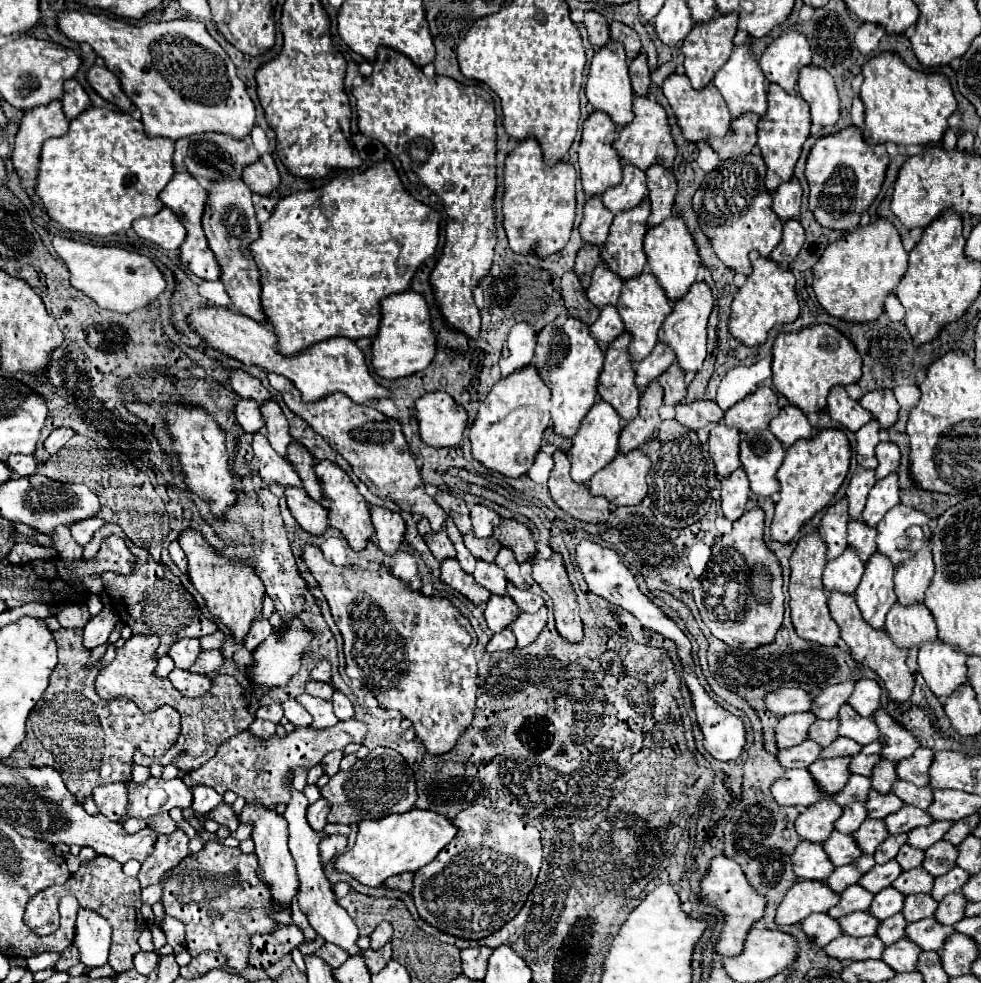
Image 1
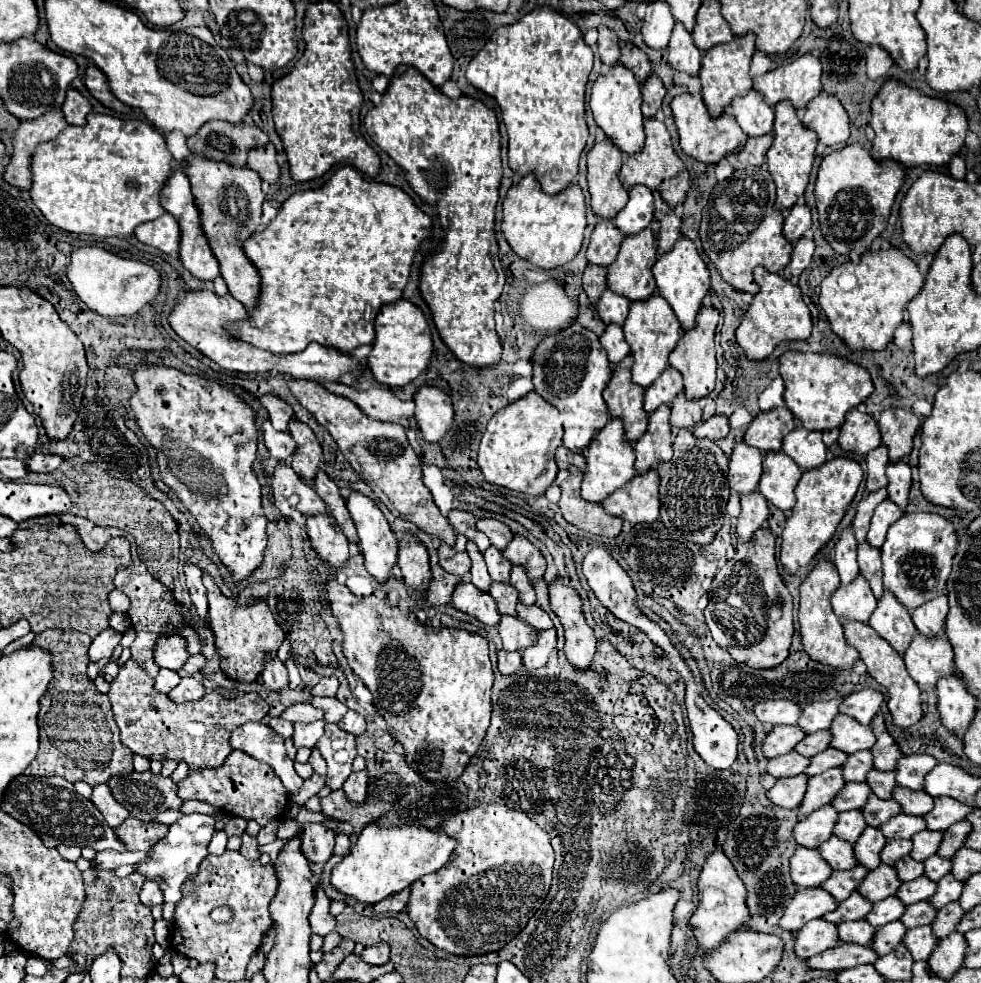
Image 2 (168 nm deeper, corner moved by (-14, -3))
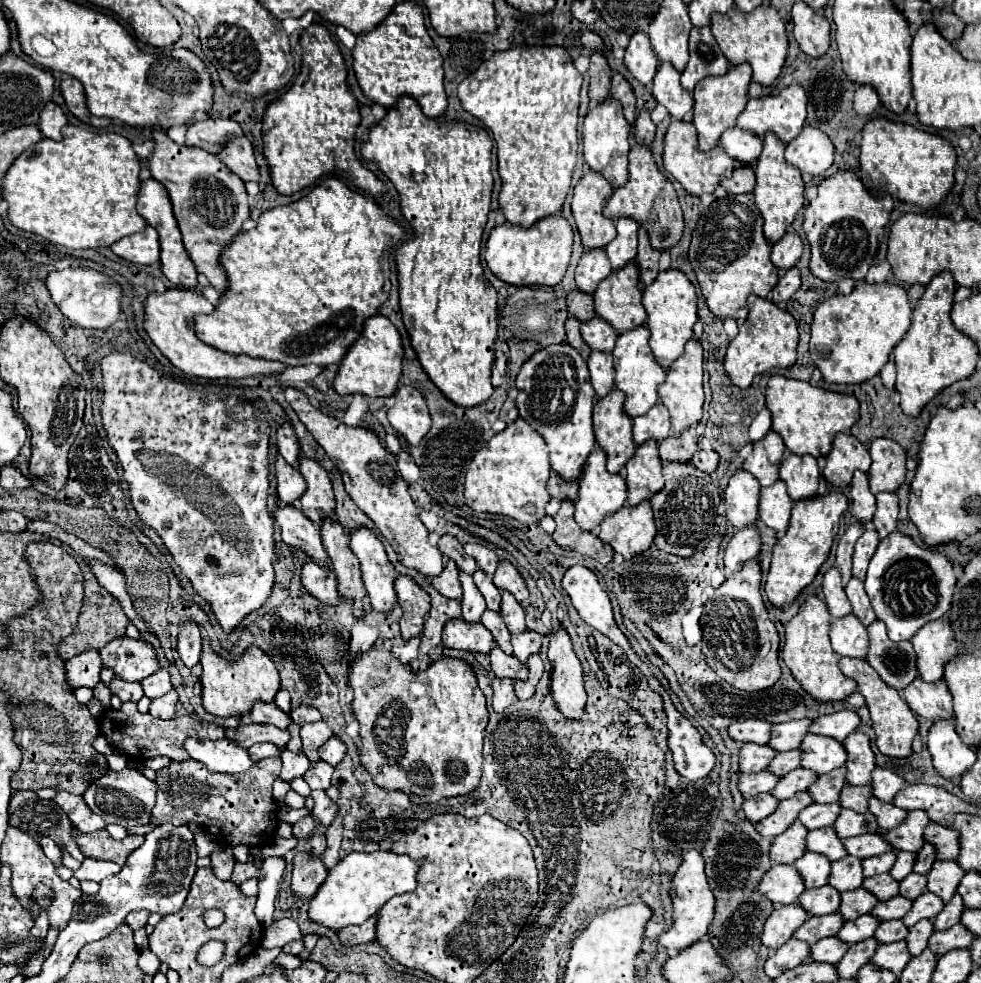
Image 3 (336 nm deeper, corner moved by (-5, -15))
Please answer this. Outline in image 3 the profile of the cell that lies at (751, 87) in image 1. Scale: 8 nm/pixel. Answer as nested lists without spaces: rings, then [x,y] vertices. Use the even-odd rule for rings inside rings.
[[[740,127],[724,131],[720,143],[732,159],[744,165],[754,165],[762,151],[762,139],[758,139],[758,135],[750,135],[750,131],[742,131]]]

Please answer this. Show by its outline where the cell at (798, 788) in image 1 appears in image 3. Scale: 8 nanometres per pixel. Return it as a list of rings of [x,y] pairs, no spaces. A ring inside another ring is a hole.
[[[762,793],[762,795],[746,799],[742,809],[744,809],[746,819],[750,819],[752,823],[758,823],[758,821],[766,819],[770,813],[774,813],[778,803],[780,803],[780,799],[774,799],[772,793]]]

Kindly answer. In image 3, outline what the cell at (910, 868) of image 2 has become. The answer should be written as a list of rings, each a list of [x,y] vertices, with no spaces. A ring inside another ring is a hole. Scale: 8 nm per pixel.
[[[888,873],[864,879],[864,887],[880,901],[888,901],[890,897],[896,897],[900,893],[900,881],[894,881],[894,877]]]

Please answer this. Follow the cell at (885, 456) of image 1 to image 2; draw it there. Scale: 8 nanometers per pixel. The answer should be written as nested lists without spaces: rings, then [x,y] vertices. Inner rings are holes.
[[[889,463],[887,465],[887,477],[889,477],[889,499],[905,511],[907,507],[907,497],[909,497],[909,487],[911,487],[911,467],[903,463]]]

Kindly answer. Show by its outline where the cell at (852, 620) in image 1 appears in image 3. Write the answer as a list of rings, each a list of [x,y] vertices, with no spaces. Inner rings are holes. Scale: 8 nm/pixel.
[[[842,659],[838,661],[838,667],[846,677],[852,677],[858,683],[858,691],[864,695],[866,705],[872,715],[872,727],[876,733],[876,747],[888,755],[888,757],[908,757],[912,753],[912,739],[918,731],[918,719],[906,705],[906,701],[898,695],[894,687],[888,683],[882,683],[880,675],[870,667],[866,659]]]

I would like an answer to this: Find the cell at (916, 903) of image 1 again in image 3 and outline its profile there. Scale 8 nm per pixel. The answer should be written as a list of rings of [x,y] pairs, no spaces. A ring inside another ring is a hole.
[[[898,919],[898,921],[882,921],[874,937],[880,943],[894,943],[894,941],[906,939],[906,935],[908,935],[908,927],[902,923],[902,919]]]

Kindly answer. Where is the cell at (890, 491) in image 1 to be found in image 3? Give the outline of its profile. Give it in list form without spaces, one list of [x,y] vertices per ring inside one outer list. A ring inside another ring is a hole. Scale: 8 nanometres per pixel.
[[[868,527],[862,533],[862,537],[856,541],[856,545],[854,545],[854,563],[852,563],[852,575],[854,577],[858,577],[858,579],[866,577],[866,567],[868,567],[868,561],[872,559],[874,551],[876,551],[878,541],[880,541],[880,537],[872,527]]]

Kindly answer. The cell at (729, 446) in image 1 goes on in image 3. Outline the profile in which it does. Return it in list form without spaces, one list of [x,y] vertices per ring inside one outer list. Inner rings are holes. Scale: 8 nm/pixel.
[[[740,469],[730,477],[728,487],[724,489],[724,505],[726,505],[726,517],[736,529],[756,523],[758,491],[760,483],[748,471]]]

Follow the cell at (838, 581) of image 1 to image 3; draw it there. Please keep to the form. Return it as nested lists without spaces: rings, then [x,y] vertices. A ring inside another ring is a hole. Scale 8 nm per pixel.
[[[846,615],[842,619],[830,621],[832,649],[846,657],[866,657],[868,653],[868,633],[856,615]]]

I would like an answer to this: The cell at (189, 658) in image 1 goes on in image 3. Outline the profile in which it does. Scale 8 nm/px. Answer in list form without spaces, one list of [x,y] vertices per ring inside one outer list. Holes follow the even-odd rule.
[[[118,637],[102,647],[100,657],[124,681],[142,681],[160,669],[156,649],[144,639]]]

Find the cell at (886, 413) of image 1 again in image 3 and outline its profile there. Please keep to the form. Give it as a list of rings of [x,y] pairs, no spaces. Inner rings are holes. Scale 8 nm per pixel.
[[[878,437],[868,447],[872,455],[870,491],[896,491],[906,477],[906,451],[892,439]]]

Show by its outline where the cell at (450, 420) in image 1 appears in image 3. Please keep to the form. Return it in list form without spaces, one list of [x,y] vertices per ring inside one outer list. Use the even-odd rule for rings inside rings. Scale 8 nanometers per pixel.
[[[402,385],[394,393],[394,407],[388,409],[388,421],[396,433],[404,435],[412,447],[424,439],[430,431],[430,413],[426,411],[426,399],[414,387]]]

